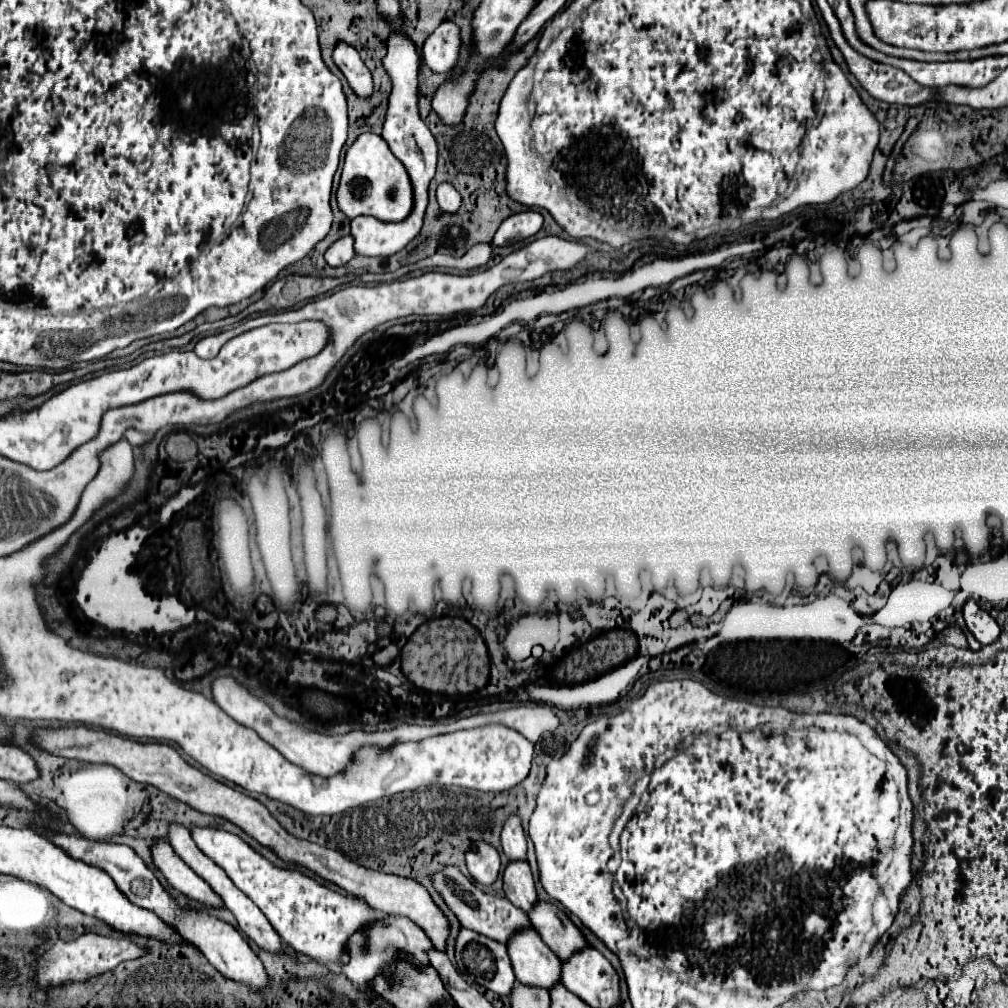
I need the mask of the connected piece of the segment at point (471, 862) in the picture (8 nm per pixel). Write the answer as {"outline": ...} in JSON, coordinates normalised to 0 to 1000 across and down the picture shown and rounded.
{"outline":[[[473,836],[469,844],[461,846],[463,862],[473,876],[487,878],[495,868],[495,846],[487,840],[487,836]]]}

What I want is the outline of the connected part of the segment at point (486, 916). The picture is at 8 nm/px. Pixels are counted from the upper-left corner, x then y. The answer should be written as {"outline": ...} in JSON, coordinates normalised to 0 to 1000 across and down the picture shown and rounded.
{"outline":[[[439,860],[438,864],[432,864],[428,868],[430,872],[430,880],[432,884],[439,890],[441,898],[451,906],[451,910],[455,912],[457,920],[467,922],[467,924],[475,924],[477,928],[483,928],[495,936],[503,936],[505,930],[519,920],[527,920],[523,908],[509,900],[509,896],[505,896],[505,892],[501,890],[489,890],[479,886],[477,882],[473,882],[467,872],[463,872],[453,860]]]}

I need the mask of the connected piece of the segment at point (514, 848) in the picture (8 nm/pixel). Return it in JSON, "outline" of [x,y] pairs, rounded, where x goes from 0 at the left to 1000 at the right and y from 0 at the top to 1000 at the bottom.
{"outline":[[[505,809],[505,813],[501,814],[501,820],[497,824],[497,840],[507,854],[515,854],[515,852],[519,854],[521,852],[523,836],[521,836],[517,813],[513,813],[513,809]]]}

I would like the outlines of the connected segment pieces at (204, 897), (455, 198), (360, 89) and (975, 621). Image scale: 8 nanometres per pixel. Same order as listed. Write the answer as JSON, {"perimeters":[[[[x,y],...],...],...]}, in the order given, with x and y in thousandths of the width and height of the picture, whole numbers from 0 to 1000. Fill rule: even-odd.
{"perimeters":[[[[162,832],[154,834],[152,854],[172,882],[184,886],[191,894],[197,894],[197,896],[203,896],[209,900],[221,898],[219,890],[215,886],[211,886],[211,882],[188,858],[184,858],[180,850],[176,850],[176,846],[172,844],[172,840],[166,834],[162,834]]],[[[438,182],[434,186],[434,201],[439,211],[453,211],[457,205],[457,193],[451,189],[447,182]]],[[[334,43],[332,51],[330,51],[330,61],[334,63],[334,66],[342,74],[346,86],[350,88],[350,92],[354,96],[364,98],[364,96],[370,94],[370,76],[368,76],[368,70],[358,61],[356,53],[352,51],[352,47],[348,47],[344,43]]],[[[961,594],[955,602],[955,612],[957,612],[957,618],[959,618],[959,624],[965,628],[965,632],[973,638],[973,640],[981,640],[985,638],[993,624],[989,620],[989,616],[979,608],[975,606],[965,594]]]]}

